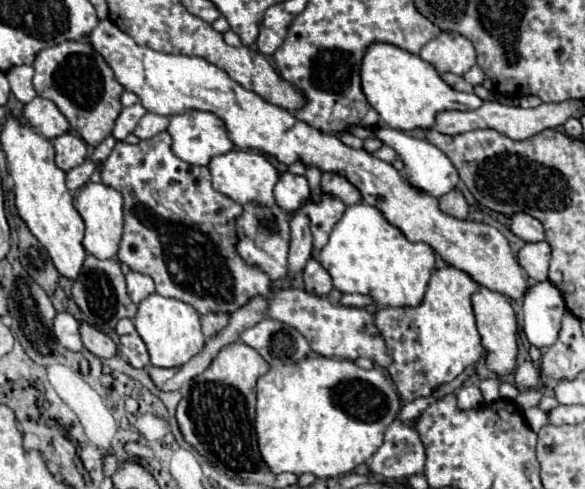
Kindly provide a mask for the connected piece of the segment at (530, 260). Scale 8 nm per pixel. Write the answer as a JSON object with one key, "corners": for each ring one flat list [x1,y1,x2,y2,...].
{"corners":[[541,241,541,243,525,243,519,253,519,265,527,271,527,275,533,281,547,281,547,271,549,271,549,257,551,257,551,247]]}

